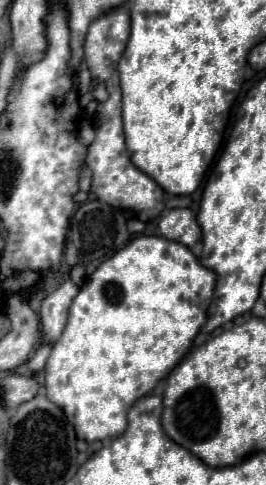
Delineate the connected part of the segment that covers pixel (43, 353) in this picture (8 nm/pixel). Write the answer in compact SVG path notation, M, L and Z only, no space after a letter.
M53 344L40 345L40 349L37 349L32 358L30 358L27 365L31 373L36 373L38 372L37 370L41 370L44 368L46 360L49 358L50 355L50 346L53 346Z

